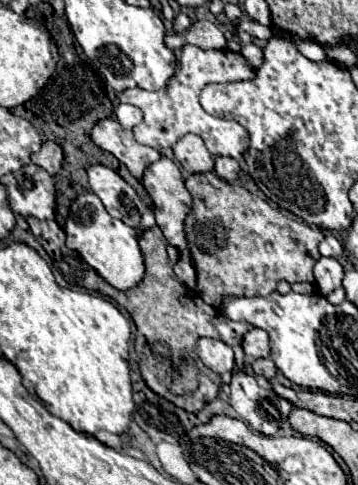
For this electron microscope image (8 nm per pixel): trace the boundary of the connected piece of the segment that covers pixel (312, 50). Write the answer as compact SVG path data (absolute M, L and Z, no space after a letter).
M271 27L271 33L273 33L273 37L281 37L281 39L291 41L291 43L297 47L297 51L303 53L303 55L305 55L307 59L311 59L311 61L325 61L325 59L327 59L325 51L323 51L321 45L315 43L315 41L299 39L297 35L291 35L291 33L287 33L287 31L277 31L275 27Z

